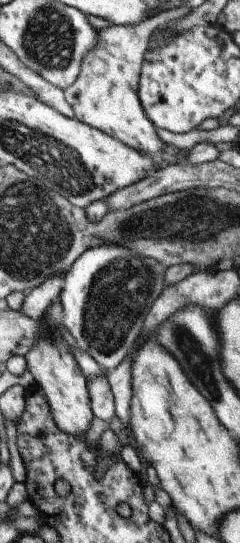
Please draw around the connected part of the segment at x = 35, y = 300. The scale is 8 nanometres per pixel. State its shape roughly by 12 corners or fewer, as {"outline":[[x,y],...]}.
{"outline":[[60,275],[45,279],[24,295],[18,313],[41,319],[60,298]]}

